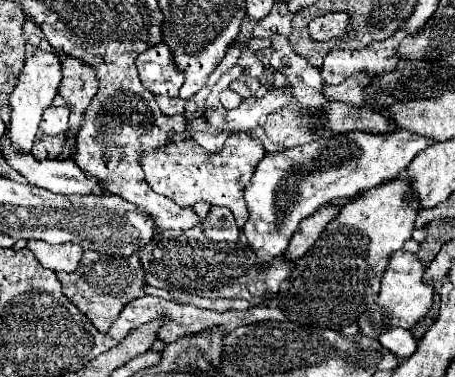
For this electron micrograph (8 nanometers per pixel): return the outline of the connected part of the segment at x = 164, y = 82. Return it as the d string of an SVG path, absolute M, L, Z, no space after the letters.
M163 42L157 46L151 46L143 54L139 54L135 64L139 70L141 82L149 92L153 92L155 96L177 98L185 75L175 66L173 56Z

